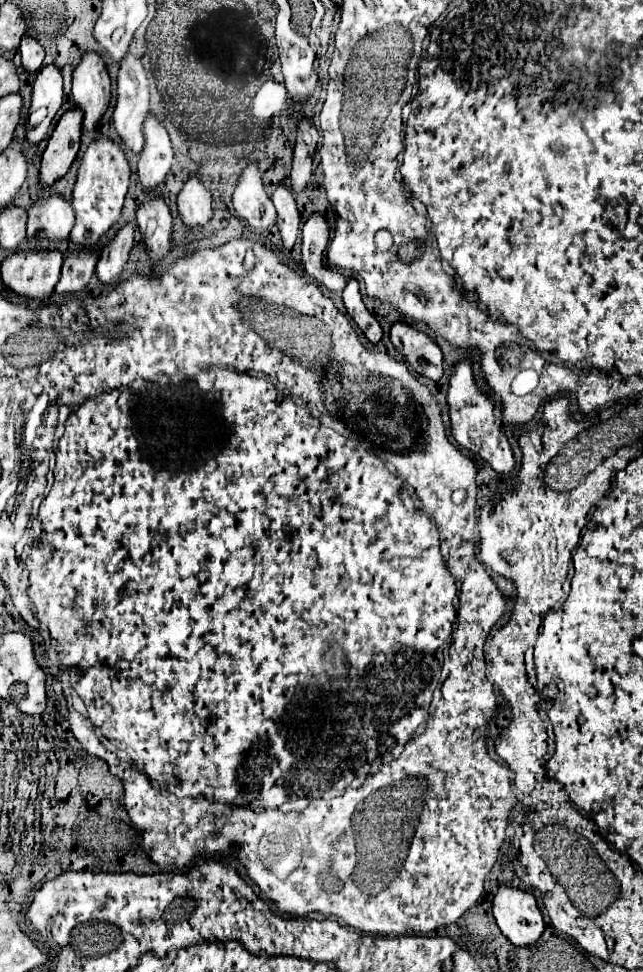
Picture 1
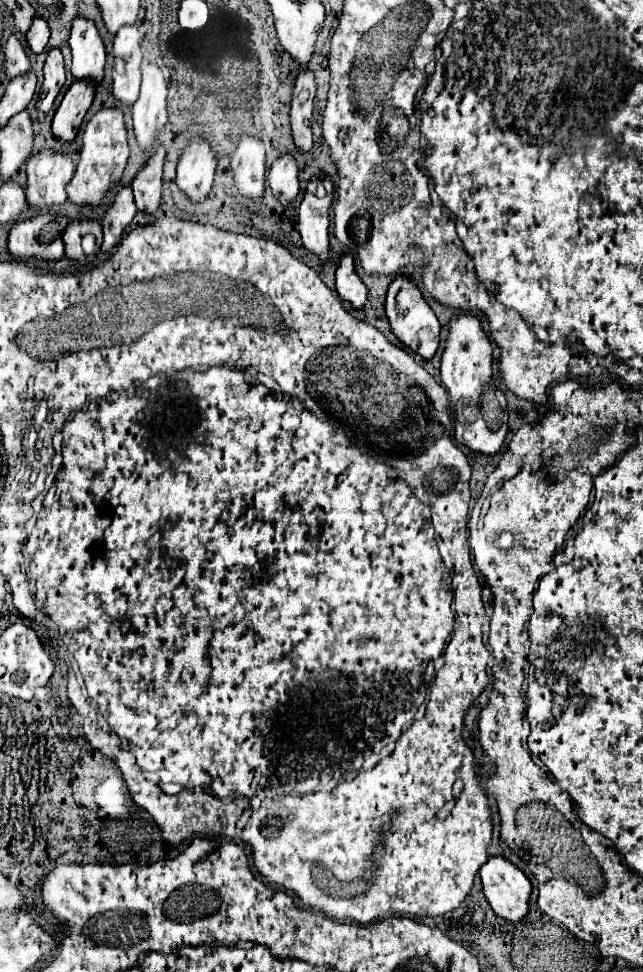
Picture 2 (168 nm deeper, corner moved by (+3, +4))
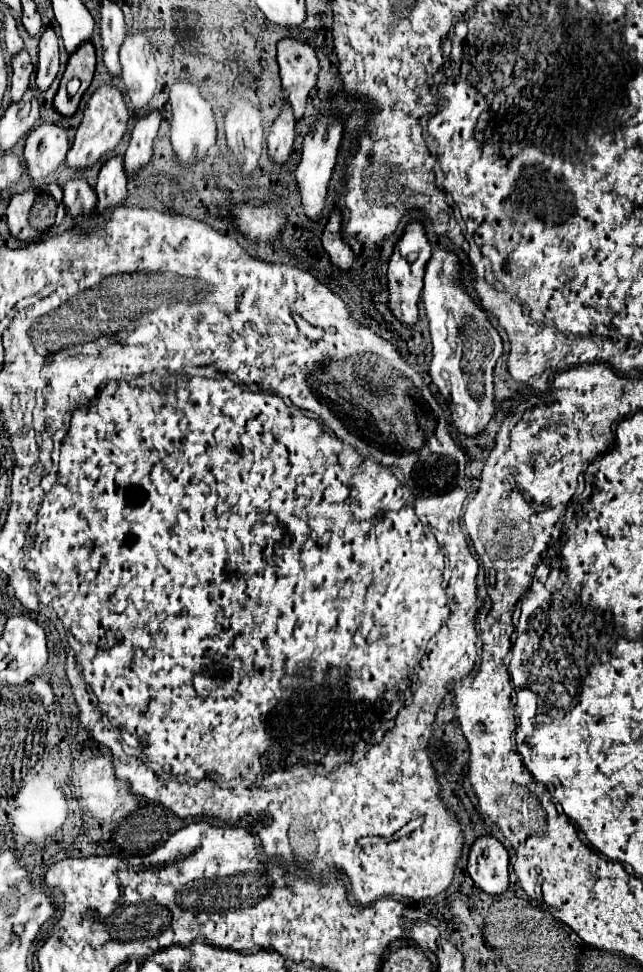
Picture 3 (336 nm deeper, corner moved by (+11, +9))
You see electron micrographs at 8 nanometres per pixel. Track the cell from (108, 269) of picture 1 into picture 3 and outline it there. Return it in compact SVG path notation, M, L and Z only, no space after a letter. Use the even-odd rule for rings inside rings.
M122 158L106 160L106 164L100 170L100 176L98 176L94 190L96 190L96 196L98 196L98 204L96 204L98 214L106 212L108 208L120 206L126 200L128 182L126 182Z

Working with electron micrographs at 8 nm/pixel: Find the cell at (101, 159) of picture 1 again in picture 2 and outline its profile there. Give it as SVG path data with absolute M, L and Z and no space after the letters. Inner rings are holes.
M116 107L100 109L88 121L88 125L84 129L84 145L80 151L78 167L76 167L76 173L66 187L68 199L78 203L78 205L100 205L100 203L104 203L104 195L114 185L120 183L128 155L130 155L130 149L128 149L128 139L126 139L124 113Z

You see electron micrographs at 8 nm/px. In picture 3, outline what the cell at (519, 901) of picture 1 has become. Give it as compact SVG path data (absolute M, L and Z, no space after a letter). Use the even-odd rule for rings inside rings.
M492 836L478 838L468 856L468 874L486 894L504 894L510 886L510 858L506 848Z

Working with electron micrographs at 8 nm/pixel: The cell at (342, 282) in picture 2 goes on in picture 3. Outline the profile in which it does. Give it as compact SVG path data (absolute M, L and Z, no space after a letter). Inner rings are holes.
M334 210L330 214L330 220L328 220L324 234L322 234L322 246L328 252L332 266L336 266L340 272L348 272L352 266L354 254L352 254L350 246L342 240L340 226L342 226L342 216L338 210Z

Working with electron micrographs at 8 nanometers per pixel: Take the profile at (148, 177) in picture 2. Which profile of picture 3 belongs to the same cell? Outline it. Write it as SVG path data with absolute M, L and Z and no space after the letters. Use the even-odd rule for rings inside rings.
M152 112L146 118L136 120L136 126L134 126L132 138L130 138L130 146L124 156L124 170L126 170L128 178L134 178L136 172L142 170L144 166L148 166L148 162L152 160L154 138L158 134L160 120L162 120L160 112Z

